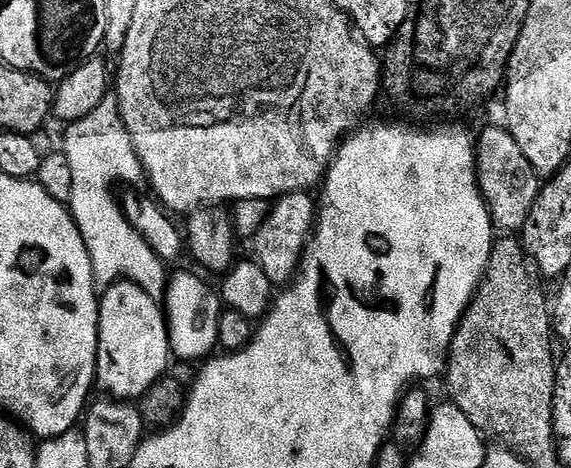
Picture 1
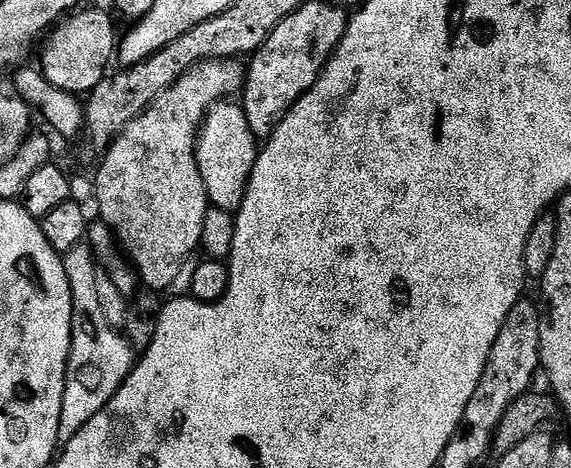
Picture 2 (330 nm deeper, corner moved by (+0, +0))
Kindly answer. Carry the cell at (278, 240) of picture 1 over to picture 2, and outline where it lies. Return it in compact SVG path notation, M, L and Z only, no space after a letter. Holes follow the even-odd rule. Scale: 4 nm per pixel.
M232 98L219 100L205 114L204 123L201 124L196 138L196 165L198 174L202 174L202 182L206 186L211 207L221 208L233 214L240 209L246 186L250 182L250 174L256 165L257 155L258 137L246 122L243 107Z

